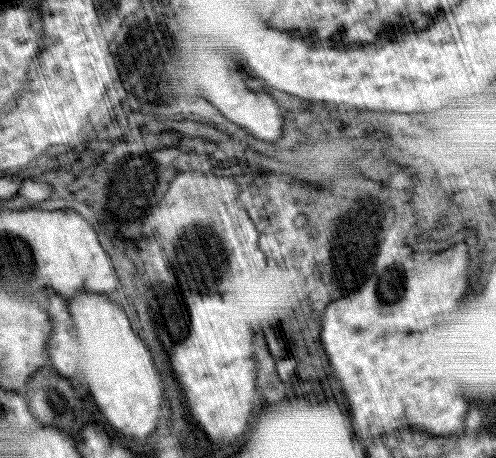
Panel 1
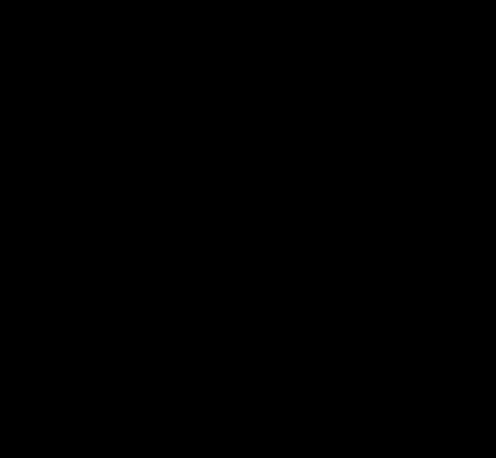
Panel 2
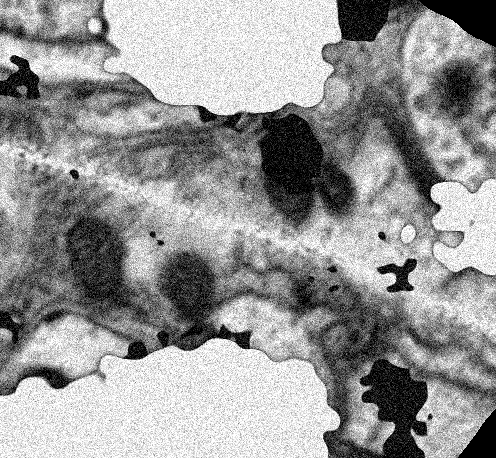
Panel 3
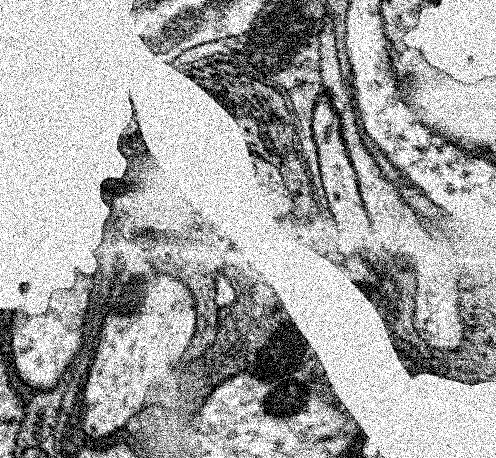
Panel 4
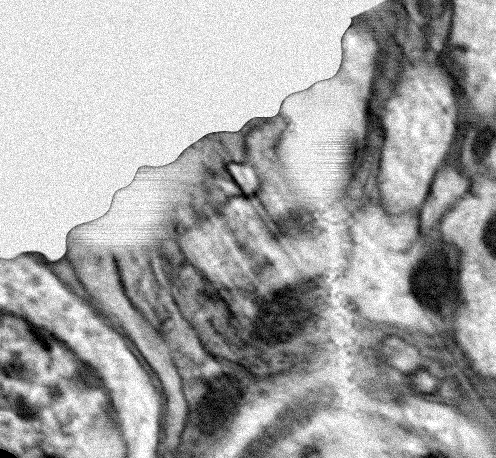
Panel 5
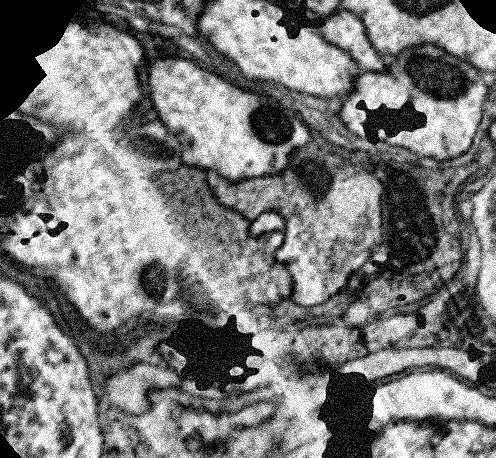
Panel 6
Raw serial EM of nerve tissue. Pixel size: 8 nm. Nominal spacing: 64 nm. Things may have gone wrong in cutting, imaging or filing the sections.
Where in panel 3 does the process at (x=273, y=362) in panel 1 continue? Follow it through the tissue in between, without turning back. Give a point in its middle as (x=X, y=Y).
(x=337, y=337)

